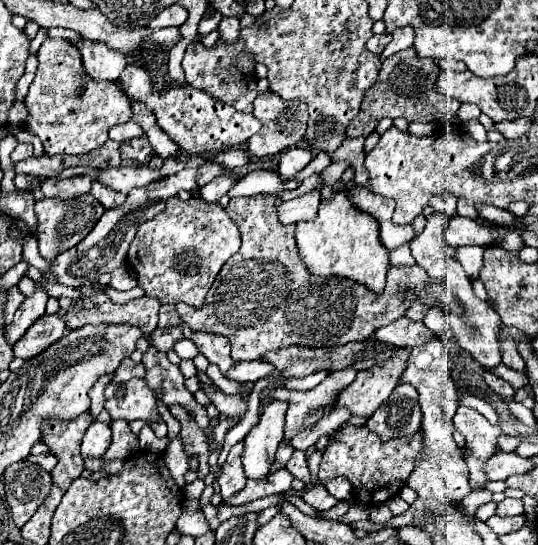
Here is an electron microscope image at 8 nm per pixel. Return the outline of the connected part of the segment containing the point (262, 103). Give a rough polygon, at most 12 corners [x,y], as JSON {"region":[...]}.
{"region":[[266,91],[254,99],[262,129],[248,141],[254,157],[296,145],[306,105]]}

